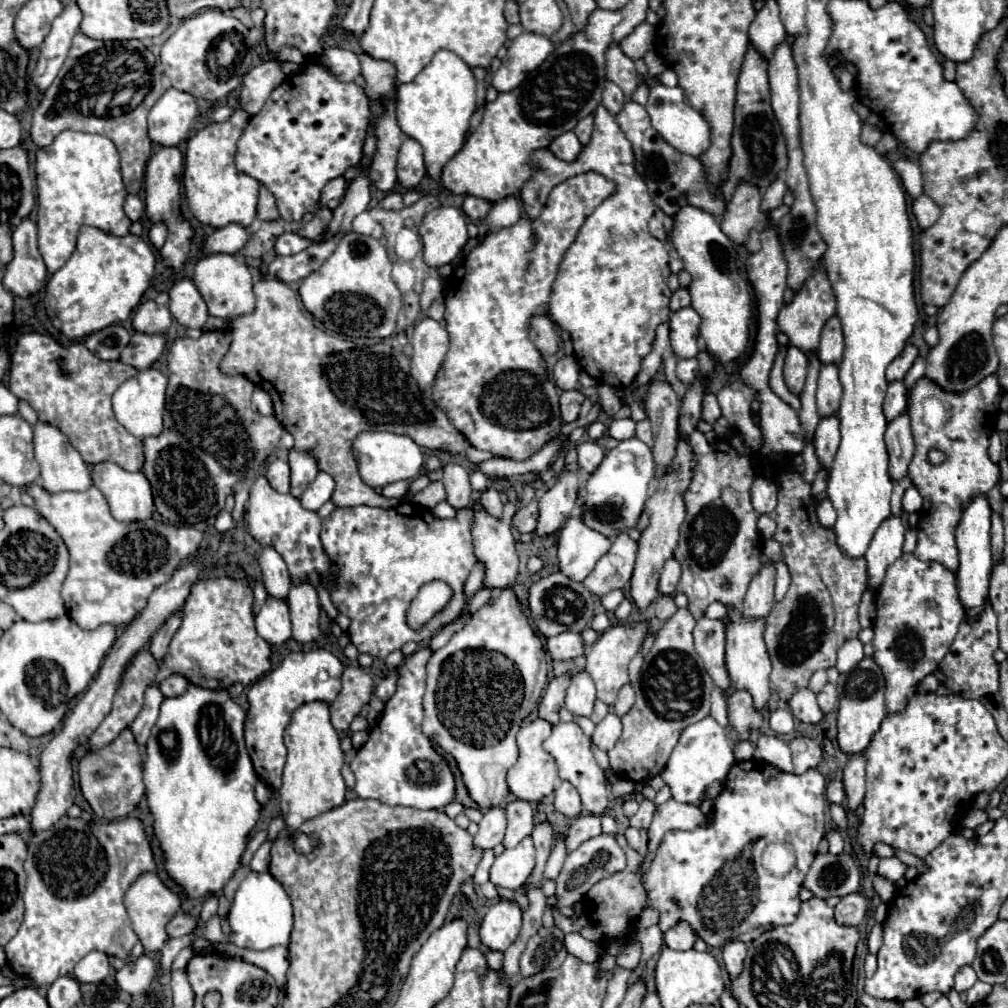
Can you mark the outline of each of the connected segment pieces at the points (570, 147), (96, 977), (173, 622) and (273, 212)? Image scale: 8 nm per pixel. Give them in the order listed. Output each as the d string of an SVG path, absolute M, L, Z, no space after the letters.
M568 131L552 141L550 151L554 153L554 157L558 157L562 161L576 161L578 153L582 151L582 145L580 145L578 137L572 131Z
M92 951L88 953L72 971L70 977L74 977L78 983L100 983L110 973L110 961L106 953Z
M172 615L172 617L154 633L148 651L152 653L152 657L154 657L156 661L162 661L162 659L166 657L168 645L170 645L170 641L172 641L174 633L178 631L180 623L182 623L182 617L180 617L180 615Z
M260 185L260 199L258 199L258 219L260 221L272 221L272 219L278 219L280 213L276 209L276 199L274 195L264 187Z

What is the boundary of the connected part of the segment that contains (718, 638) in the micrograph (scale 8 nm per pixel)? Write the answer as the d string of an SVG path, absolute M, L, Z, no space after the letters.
M708 617L698 619L694 627L694 645L714 685L726 691L730 685L730 677L724 667L724 623L720 619Z

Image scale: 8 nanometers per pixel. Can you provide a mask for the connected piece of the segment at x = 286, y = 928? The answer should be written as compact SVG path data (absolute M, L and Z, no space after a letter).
M250 871L234 895L228 921L232 927L230 937L236 947L248 947L260 951L276 945L288 945L292 931L292 903L284 887L270 873Z

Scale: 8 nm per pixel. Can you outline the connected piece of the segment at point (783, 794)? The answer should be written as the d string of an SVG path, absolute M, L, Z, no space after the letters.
M758 759L734 763L724 789L716 799L712 827L668 831L650 865L650 871L642 877L650 907L660 911L660 931L666 933L676 923L686 921L694 929L696 937L706 941L708 947L722 949L724 943L730 941L754 941L756 929L766 931L768 927L772 929L778 925L790 925L800 911L798 891L802 887L804 875L808 873L808 867L816 857L816 847L826 833L824 791L826 781L816 769L794 775Z

